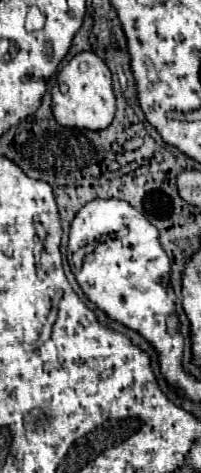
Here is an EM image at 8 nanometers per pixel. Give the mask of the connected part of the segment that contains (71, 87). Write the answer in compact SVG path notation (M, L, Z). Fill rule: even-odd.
M79 52L73 56L67 66L59 72L57 84L53 88L53 116L59 124L71 128L89 128L89 130L103 130L111 124L115 116L115 92L111 82L111 72L103 58L95 52Z

